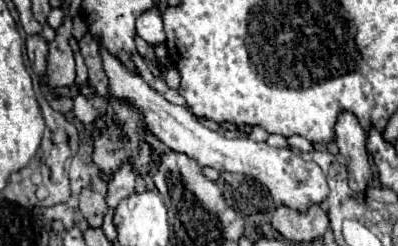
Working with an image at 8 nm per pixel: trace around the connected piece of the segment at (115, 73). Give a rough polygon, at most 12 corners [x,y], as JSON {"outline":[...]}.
{"outline":[[101,46],[109,94],[201,168],[251,176],[307,212],[325,174],[289,148],[229,140],[165,100]]}

